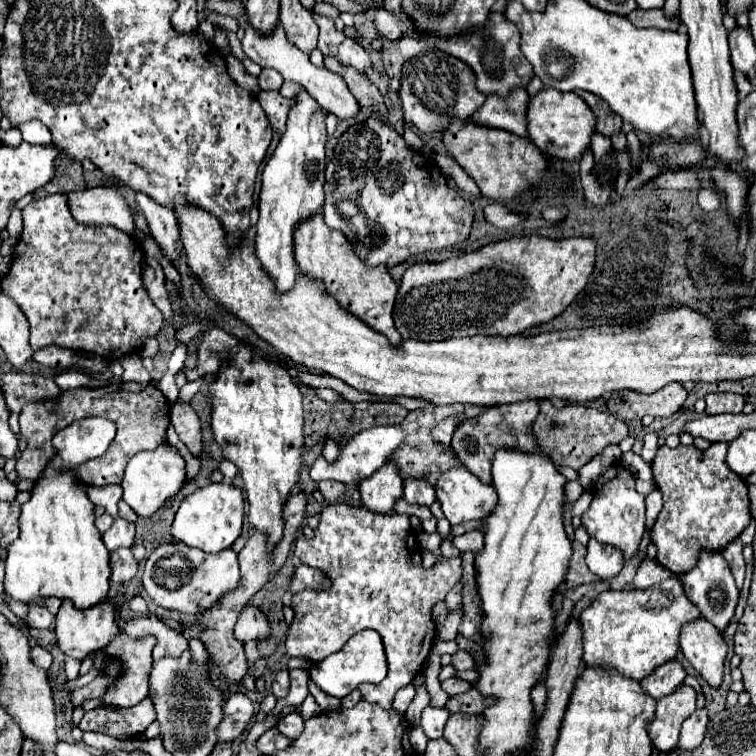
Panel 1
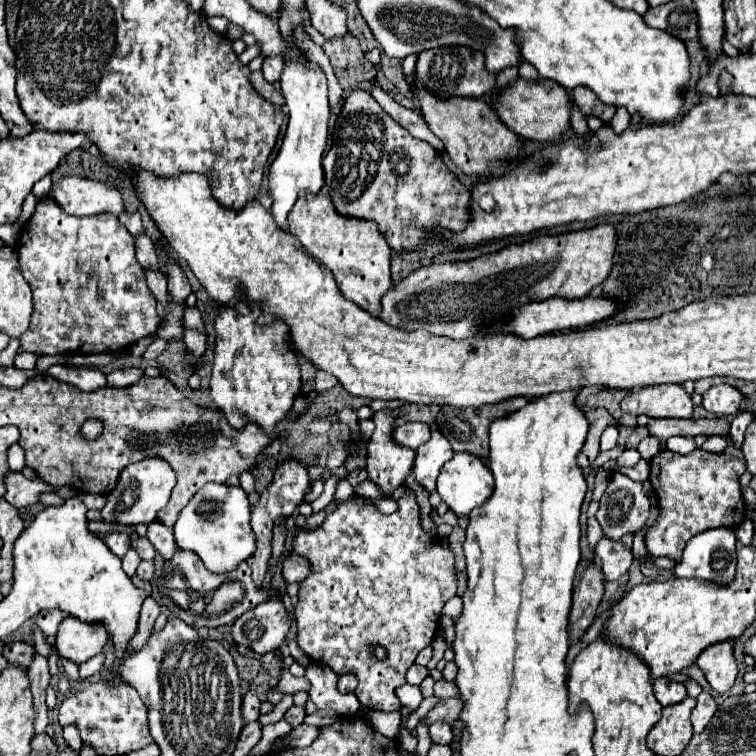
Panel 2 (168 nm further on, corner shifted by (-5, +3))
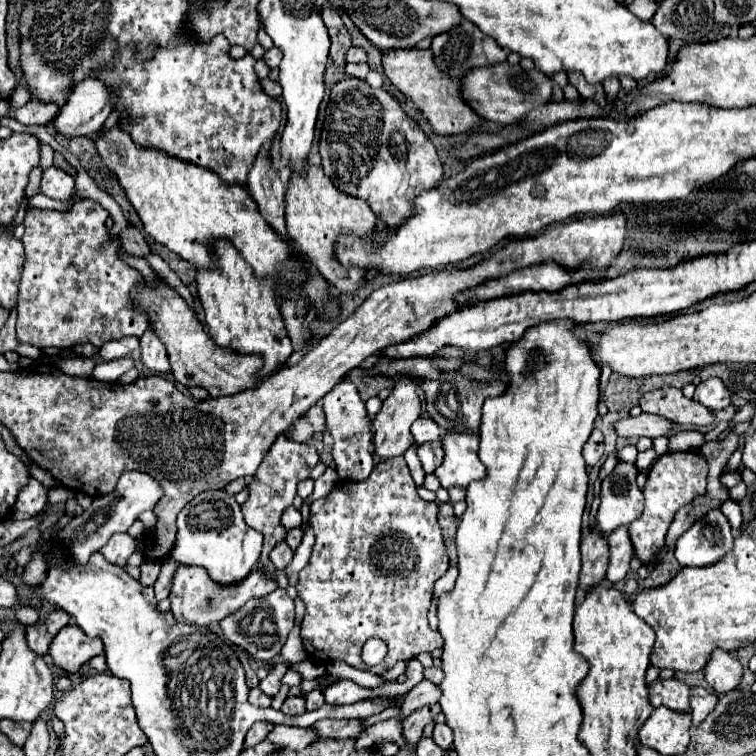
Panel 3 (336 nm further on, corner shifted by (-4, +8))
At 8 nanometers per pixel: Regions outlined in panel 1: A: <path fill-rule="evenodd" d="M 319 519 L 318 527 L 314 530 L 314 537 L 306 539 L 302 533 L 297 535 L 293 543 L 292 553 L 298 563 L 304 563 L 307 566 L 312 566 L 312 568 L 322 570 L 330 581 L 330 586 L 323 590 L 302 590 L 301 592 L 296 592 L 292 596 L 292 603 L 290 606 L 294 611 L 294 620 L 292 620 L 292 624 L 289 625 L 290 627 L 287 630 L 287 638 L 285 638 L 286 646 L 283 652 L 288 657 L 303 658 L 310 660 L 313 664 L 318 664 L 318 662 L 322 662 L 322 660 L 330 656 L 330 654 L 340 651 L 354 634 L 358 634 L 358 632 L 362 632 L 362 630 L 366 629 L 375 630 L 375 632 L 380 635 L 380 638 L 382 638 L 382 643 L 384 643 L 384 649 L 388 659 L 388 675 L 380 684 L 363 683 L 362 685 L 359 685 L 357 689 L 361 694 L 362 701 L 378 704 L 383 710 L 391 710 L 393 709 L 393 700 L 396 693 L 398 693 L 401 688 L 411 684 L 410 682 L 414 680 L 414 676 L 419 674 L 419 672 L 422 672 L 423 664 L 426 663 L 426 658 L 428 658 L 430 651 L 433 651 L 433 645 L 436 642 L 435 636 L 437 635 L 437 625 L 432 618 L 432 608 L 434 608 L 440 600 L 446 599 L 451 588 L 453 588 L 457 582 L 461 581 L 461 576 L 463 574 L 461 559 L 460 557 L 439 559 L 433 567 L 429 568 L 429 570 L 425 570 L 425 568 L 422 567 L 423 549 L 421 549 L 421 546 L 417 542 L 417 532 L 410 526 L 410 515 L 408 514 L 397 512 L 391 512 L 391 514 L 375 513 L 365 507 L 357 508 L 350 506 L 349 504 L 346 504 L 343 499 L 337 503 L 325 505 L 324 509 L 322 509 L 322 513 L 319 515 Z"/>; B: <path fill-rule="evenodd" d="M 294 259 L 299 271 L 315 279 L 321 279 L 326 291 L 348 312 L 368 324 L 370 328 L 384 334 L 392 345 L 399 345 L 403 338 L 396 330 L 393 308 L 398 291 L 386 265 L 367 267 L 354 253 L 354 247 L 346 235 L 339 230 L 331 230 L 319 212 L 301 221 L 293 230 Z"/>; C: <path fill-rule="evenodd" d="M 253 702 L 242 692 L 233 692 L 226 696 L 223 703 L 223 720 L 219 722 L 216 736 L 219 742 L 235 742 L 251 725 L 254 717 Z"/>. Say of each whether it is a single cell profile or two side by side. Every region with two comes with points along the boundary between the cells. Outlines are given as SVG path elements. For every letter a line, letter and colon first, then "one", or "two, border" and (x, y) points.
A: one
B: one
C: one

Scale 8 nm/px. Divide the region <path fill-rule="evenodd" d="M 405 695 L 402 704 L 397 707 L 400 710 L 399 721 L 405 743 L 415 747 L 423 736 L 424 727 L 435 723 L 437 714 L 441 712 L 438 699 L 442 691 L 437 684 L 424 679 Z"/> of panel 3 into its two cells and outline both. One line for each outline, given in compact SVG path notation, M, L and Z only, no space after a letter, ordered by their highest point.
M424 679L405 695L402 704L397 707L400 710L399 721L405 720L419 708L437 704L442 691L438 688L437 684Z
M439 703L424 706L415 710L405 720L401 720L403 739L407 745L415 747L423 736L424 727L428 723L435 723L437 714L441 712Z

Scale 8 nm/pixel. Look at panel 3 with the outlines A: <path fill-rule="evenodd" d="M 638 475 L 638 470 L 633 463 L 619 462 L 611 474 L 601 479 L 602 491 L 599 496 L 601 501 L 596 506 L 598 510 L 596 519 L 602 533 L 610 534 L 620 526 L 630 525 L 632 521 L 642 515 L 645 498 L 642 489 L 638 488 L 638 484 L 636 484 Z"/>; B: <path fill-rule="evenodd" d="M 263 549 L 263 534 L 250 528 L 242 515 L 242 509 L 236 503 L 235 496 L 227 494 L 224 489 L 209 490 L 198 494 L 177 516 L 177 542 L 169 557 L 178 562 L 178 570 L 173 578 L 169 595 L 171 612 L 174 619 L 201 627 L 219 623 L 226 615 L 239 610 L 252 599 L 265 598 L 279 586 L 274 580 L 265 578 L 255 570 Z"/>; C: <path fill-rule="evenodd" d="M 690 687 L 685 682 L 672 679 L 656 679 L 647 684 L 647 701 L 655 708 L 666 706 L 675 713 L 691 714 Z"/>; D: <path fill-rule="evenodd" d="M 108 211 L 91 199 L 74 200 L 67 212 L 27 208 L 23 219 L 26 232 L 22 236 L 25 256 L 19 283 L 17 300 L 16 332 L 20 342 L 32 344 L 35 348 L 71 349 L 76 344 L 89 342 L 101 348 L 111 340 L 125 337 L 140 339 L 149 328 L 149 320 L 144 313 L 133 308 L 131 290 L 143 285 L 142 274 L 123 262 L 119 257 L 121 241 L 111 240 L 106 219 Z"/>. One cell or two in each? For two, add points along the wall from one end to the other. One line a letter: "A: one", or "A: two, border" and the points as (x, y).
A: one
B: two, border (178, 565), (198, 565), (216, 584), (222, 585), (242, 581), (254, 568)
C: one
D: one

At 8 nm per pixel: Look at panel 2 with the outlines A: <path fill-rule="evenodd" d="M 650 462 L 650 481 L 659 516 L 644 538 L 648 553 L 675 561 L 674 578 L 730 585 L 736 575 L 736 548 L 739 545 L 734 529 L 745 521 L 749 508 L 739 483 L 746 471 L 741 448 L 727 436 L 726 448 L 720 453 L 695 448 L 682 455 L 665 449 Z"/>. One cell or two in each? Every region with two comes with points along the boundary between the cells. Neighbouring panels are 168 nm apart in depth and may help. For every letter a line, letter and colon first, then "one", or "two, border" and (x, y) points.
A: two, border (733, 530), (730, 527), (721, 526), (695, 534), (684, 545), (677, 564)

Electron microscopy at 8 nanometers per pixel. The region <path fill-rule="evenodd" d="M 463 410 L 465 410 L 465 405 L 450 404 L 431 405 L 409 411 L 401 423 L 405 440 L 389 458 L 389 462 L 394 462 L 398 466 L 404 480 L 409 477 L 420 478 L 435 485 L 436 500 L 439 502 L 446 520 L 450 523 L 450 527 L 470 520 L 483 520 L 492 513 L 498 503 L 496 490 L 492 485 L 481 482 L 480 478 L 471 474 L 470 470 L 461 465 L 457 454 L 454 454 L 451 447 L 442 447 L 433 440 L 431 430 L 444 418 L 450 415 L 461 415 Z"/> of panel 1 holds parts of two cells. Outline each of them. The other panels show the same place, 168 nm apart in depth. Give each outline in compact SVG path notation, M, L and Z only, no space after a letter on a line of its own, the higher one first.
M450 404L444 406L431 405L408 412L401 423L405 440L389 458L389 462L394 462L398 466L400 475L404 480L409 477L420 478L426 479L431 485L436 485L436 481L438 481L438 477L442 472L450 469L451 466L461 465L457 454L454 454L451 447L442 447L433 440L431 430L444 418L450 415L461 415L463 410L465 410L465 405Z
M463 465L451 466L450 469L440 474L436 481L435 494L450 527L470 520L483 520L492 513L498 503L493 486L481 482L480 478L471 474L470 470Z

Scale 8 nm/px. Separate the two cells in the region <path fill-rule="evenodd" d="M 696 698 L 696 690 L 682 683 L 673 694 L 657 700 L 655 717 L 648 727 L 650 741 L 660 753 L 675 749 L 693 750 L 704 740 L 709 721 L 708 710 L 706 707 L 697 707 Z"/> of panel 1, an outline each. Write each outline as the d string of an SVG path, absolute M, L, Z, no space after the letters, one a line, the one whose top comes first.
M682 683L673 694L657 700L655 717L648 727L650 741L660 753L677 749L682 723L697 710L696 698L696 690Z
M697 707L697 710L682 723L677 749L693 750L700 746L705 737L708 721L707 708Z

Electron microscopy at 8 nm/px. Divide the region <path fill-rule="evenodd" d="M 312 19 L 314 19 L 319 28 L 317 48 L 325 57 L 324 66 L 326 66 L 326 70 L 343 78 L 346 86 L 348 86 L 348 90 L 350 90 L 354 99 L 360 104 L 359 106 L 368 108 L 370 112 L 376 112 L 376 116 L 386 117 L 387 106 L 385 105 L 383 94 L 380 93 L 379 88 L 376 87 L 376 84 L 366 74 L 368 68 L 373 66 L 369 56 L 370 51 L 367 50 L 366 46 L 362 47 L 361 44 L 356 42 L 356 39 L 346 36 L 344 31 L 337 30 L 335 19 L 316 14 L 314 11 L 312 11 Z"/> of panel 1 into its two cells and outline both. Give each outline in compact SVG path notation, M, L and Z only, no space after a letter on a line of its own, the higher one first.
M312 11L312 19L319 28L317 48L324 57L338 57L343 65L351 66L351 69L366 73L372 65L370 51L366 46L356 42L356 39L346 36L344 31L337 30L335 19L322 16Z
M325 57L324 66L329 72L338 74L343 78L348 90L360 104L359 106L368 108L370 112L376 112L376 116L387 116L387 106L383 94L380 93L379 88L366 73L359 73L359 71L351 69L351 66L343 65L338 57Z

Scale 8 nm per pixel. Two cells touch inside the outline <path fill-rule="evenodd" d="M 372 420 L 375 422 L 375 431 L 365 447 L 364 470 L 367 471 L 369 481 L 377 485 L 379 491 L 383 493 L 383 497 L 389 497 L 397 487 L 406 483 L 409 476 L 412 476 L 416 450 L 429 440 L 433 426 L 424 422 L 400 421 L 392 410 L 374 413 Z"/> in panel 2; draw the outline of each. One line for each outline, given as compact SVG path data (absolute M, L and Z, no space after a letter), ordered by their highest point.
M379 411L374 413L372 420L375 422L375 431L373 431L373 435L371 435L371 439L365 447L366 463L364 464L364 470L367 471L369 481L377 485L379 491L383 493L383 497L389 497L397 487L406 483L409 476L412 476L412 467L416 451L394 443L392 431L397 421L399 421L399 417L395 411Z
M397 421L392 431L392 439L399 446L408 447L416 451L418 447L423 446L431 437L433 426L422 422L403 422Z

